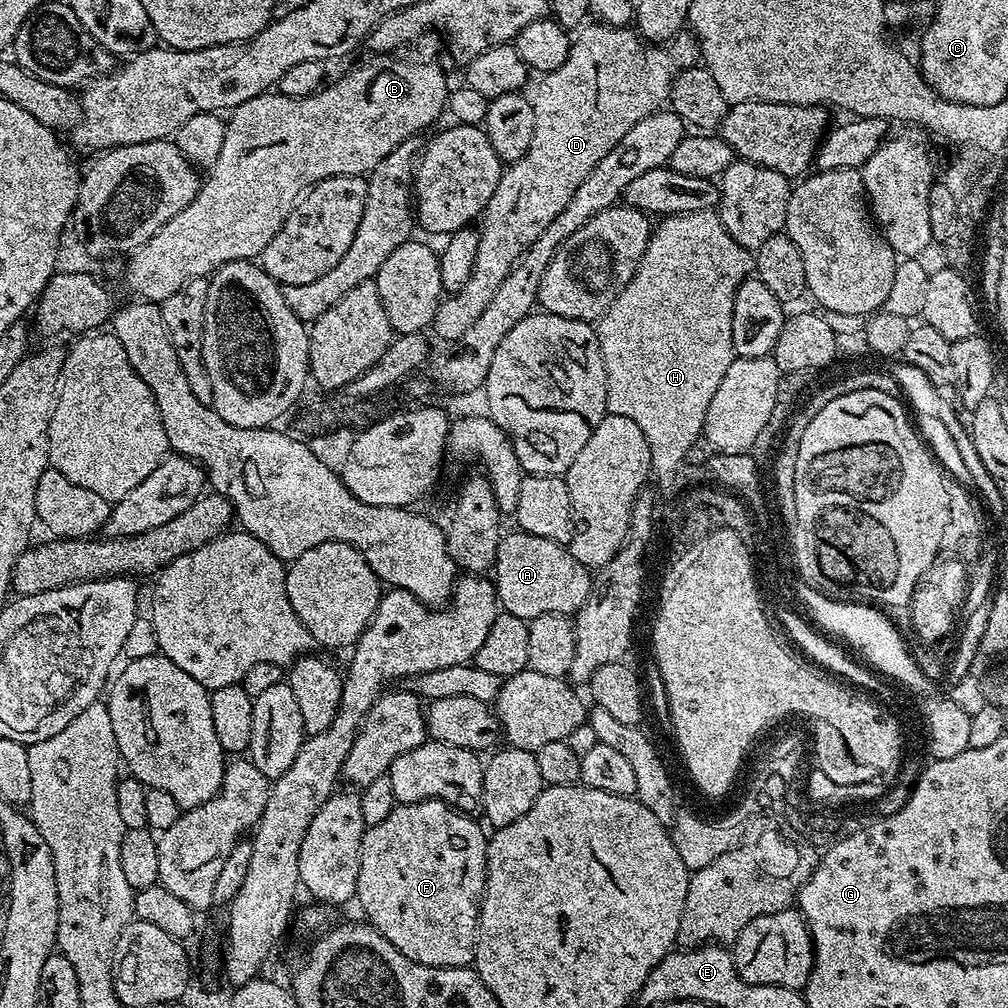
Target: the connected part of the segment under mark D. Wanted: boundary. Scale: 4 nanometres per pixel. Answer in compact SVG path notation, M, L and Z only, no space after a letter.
M592 22L575 33L566 62L558 66L558 70L543 73L541 80L544 81L536 96L531 97L534 106L534 139L530 142L530 150L526 150L521 160L502 172L498 190L494 190L478 224L480 241L472 277L461 292L441 303L430 325L433 337L436 335L440 340L451 342L463 341L466 330L470 330L486 306L490 306L495 291L498 286L502 286L502 282L506 282L513 266L523 258L530 246L534 246L534 242L538 242L546 226L550 226L550 222L554 222L554 218L566 210L570 198L574 198L574 190L582 186L586 174L590 174L590 170L594 170L594 166L598 166L598 162L602 162L602 158L606 158L606 154L610 154L618 142L622 142L622 137L637 122L661 111L668 104L668 95L676 75L687 68L697 67L700 59L700 41L688 30L661 45L643 39L632 26L615 28L609 24Z

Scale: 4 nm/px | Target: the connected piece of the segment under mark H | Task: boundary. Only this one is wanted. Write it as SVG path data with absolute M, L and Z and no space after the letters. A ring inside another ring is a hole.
M715 211L663 217L655 225L634 278L595 325L608 379L608 412L630 418L646 434L652 472L664 488L671 486L688 451L695 446L696 439L701 439L710 398L714 398L734 358L730 330L734 294L753 268L753 253L730 238Z

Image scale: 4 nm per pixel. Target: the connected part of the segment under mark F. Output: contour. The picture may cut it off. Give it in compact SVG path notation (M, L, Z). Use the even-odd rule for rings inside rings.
M423 800L413 804L397 804L389 816L373 828L365 827L362 838L362 854L358 866L358 886L355 899L360 900L360 908L365 912L367 923L376 928L399 952L406 954L419 964L439 968L466 968L476 959L476 930L480 919L480 900L484 897L484 883L488 869L488 836L475 824L471 815L457 812L455 808L441 800Z

